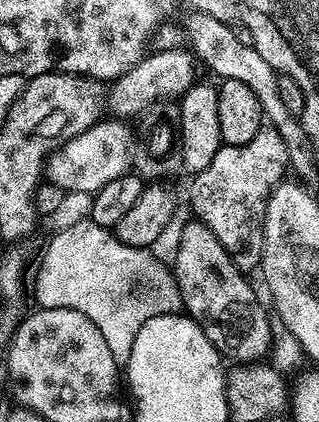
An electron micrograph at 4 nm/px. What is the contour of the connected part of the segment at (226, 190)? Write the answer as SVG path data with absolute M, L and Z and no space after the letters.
M264 127L249 143L219 146L213 163L194 174L191 185L191 209L198 220L211 228L225 247L231 262L243 274L263 264L263 224L269 195L288 176L287 144L276 129Z

